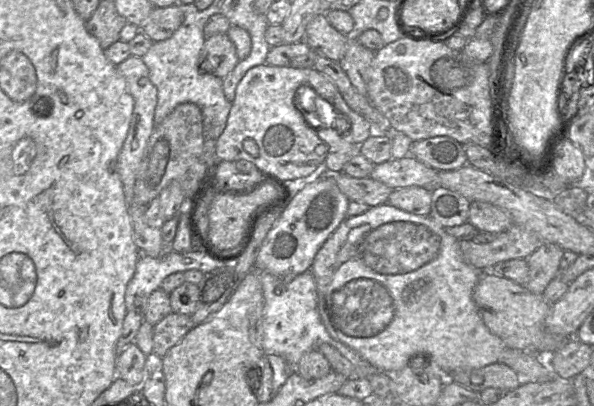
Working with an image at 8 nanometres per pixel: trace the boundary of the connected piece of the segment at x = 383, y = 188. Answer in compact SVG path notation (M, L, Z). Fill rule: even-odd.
M325 167L317 169L304 179L304 183L310 183L318 178L333 179L339 190L350 200L367 204L369 207L385 204L393 191L386 184L374 180L371 177L354 178L342 171L332 171Z

